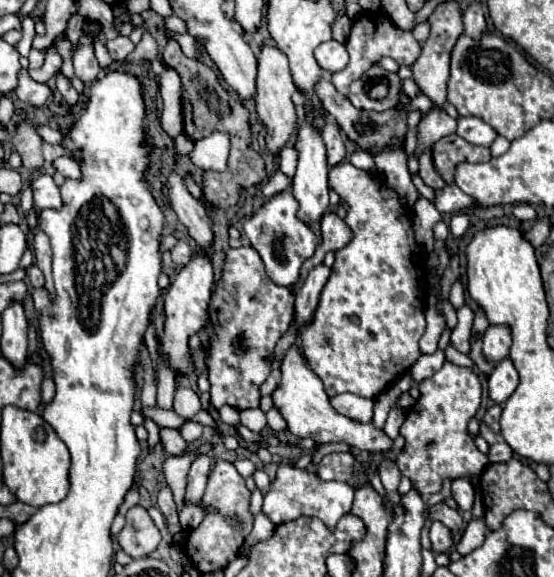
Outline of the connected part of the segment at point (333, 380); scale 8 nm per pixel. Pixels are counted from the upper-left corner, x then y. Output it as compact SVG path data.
M341 161L329 169L329 187L337 191L341 203L347 207L343 221L349 225L353 239L335 253L331 277L321 291L319 305L311 321L299 333L301 351L313 373L323 381L329 397L347 391L375 401L389 385L405 375L421 355L419 339L425 333L423 297L427 291L427 253L415 241L409 209L399 201L399 195L385 185L383 177L357 169L349 161Z

